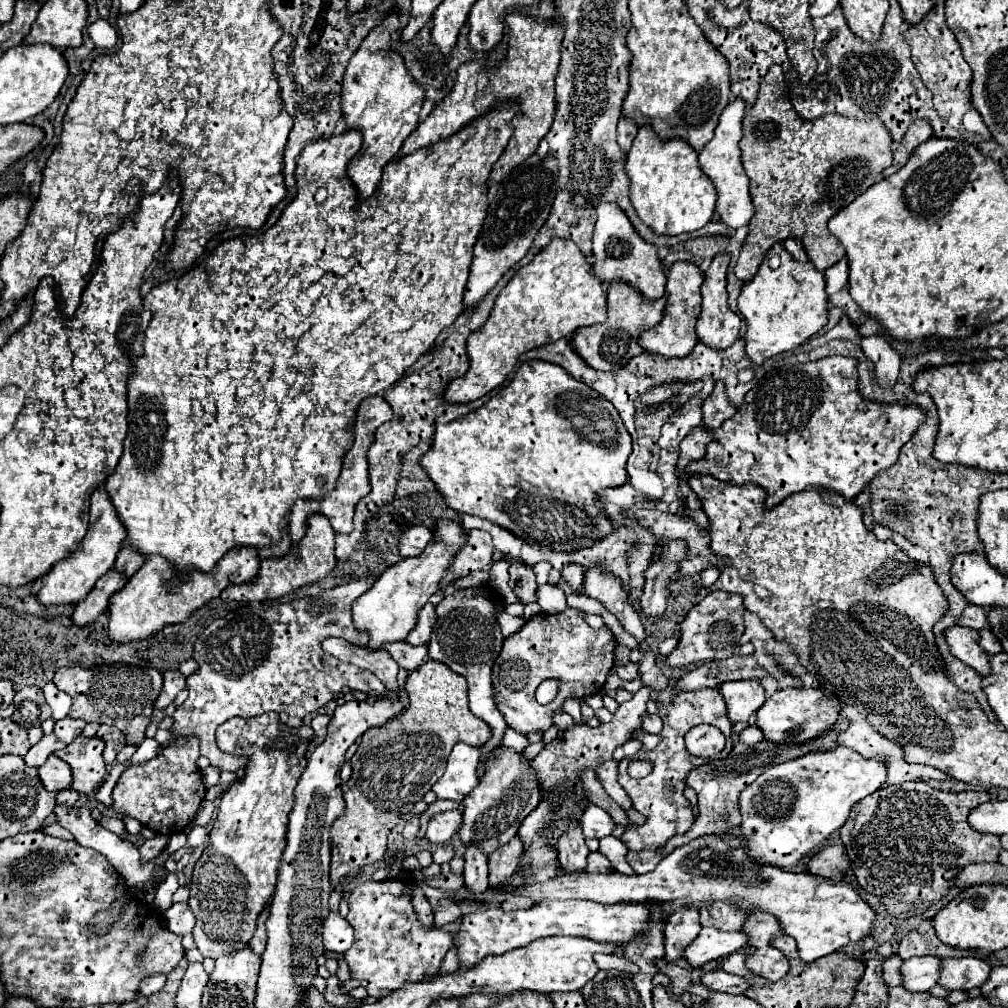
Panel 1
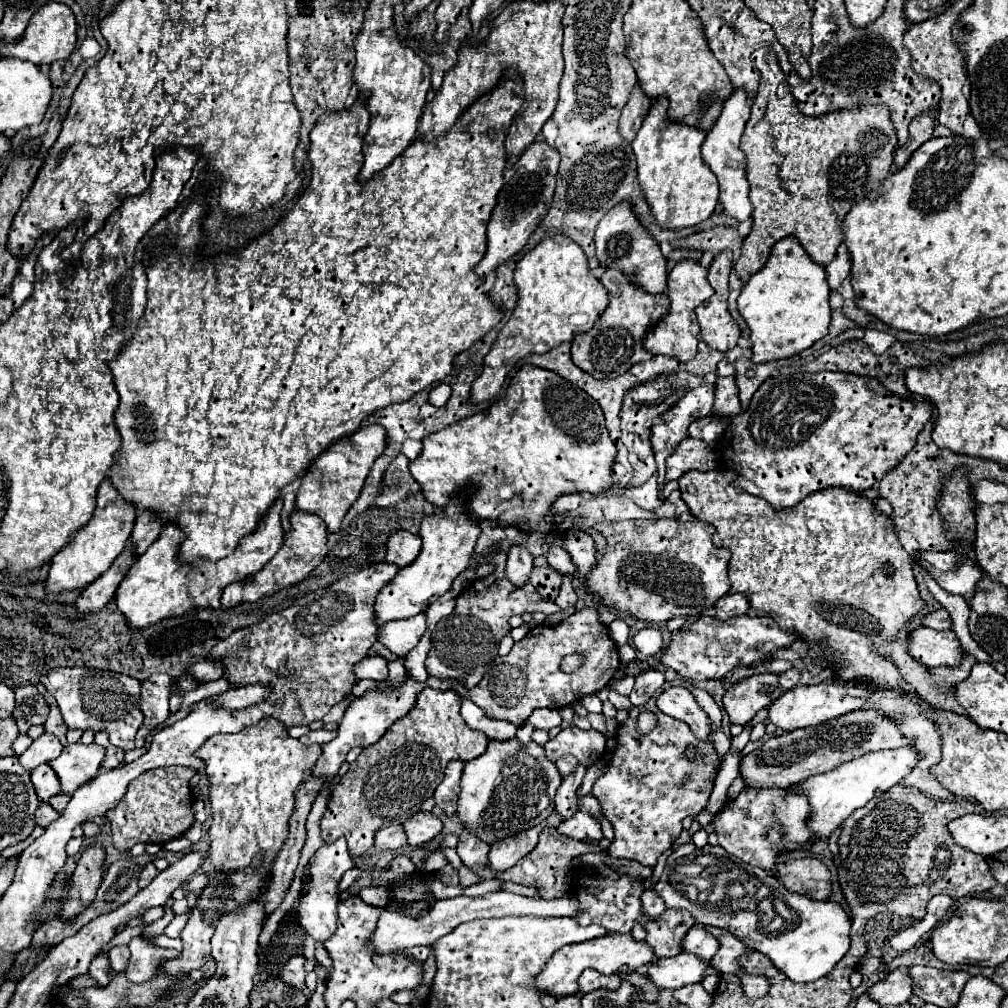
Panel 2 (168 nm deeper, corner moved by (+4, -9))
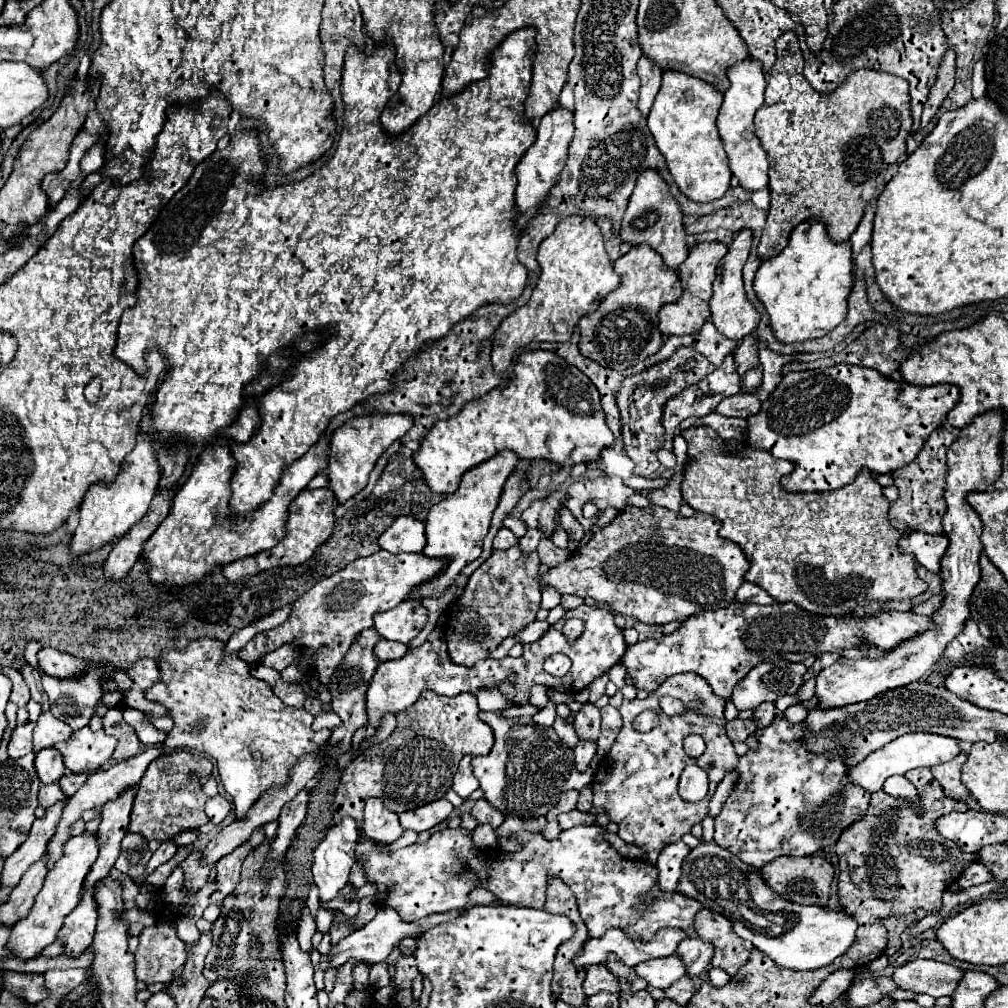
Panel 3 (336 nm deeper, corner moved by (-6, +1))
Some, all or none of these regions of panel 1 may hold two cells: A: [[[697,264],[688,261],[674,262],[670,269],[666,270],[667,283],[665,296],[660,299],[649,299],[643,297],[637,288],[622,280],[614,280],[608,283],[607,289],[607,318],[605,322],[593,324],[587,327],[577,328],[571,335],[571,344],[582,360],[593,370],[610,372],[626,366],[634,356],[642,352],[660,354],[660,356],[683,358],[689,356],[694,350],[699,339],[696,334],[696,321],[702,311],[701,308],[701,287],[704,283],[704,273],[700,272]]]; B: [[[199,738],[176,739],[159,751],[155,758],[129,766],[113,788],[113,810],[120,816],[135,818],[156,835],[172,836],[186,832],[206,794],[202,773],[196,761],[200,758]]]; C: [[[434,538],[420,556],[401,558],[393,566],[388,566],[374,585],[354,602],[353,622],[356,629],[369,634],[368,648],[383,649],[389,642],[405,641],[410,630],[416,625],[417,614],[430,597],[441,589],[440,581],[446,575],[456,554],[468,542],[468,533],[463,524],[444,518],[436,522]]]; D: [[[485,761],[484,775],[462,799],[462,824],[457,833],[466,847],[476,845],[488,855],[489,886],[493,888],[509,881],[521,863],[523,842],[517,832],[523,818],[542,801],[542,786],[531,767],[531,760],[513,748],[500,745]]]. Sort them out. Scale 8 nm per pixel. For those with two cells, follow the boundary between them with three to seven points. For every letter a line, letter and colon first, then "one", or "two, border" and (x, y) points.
A: two, border (665, 294), (666, 302), (661, 319), (638, 338), (638, 344), (645, 350)
B: one
C: one
D: two, border (516, 835), (502, 845), (488, 855)

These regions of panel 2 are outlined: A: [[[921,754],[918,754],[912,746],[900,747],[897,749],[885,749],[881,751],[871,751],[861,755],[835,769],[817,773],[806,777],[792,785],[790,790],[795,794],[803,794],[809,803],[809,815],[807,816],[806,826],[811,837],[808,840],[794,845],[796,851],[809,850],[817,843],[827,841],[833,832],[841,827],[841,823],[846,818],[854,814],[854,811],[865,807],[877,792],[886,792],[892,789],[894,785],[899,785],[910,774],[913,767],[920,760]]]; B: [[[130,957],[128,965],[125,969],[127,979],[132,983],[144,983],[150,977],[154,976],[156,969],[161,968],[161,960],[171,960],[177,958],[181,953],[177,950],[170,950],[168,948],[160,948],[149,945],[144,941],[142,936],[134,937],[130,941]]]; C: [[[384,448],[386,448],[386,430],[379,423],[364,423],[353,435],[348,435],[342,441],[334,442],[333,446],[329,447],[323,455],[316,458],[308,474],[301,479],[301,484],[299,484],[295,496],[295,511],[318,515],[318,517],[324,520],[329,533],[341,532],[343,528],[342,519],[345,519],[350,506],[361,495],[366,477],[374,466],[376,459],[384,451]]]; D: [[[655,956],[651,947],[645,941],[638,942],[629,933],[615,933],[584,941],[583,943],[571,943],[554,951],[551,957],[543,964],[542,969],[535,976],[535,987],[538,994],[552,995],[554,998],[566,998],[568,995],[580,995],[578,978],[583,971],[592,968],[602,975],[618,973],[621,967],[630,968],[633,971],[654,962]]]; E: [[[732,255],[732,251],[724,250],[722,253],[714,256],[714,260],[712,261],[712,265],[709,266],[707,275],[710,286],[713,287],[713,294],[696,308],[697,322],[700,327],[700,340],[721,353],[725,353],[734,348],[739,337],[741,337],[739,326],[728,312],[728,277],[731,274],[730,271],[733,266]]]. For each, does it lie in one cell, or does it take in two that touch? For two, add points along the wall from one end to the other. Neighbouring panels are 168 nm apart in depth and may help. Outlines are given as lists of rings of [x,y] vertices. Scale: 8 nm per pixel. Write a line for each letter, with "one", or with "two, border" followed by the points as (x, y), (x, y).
A: one
B: one
C: one
D: one
E: one

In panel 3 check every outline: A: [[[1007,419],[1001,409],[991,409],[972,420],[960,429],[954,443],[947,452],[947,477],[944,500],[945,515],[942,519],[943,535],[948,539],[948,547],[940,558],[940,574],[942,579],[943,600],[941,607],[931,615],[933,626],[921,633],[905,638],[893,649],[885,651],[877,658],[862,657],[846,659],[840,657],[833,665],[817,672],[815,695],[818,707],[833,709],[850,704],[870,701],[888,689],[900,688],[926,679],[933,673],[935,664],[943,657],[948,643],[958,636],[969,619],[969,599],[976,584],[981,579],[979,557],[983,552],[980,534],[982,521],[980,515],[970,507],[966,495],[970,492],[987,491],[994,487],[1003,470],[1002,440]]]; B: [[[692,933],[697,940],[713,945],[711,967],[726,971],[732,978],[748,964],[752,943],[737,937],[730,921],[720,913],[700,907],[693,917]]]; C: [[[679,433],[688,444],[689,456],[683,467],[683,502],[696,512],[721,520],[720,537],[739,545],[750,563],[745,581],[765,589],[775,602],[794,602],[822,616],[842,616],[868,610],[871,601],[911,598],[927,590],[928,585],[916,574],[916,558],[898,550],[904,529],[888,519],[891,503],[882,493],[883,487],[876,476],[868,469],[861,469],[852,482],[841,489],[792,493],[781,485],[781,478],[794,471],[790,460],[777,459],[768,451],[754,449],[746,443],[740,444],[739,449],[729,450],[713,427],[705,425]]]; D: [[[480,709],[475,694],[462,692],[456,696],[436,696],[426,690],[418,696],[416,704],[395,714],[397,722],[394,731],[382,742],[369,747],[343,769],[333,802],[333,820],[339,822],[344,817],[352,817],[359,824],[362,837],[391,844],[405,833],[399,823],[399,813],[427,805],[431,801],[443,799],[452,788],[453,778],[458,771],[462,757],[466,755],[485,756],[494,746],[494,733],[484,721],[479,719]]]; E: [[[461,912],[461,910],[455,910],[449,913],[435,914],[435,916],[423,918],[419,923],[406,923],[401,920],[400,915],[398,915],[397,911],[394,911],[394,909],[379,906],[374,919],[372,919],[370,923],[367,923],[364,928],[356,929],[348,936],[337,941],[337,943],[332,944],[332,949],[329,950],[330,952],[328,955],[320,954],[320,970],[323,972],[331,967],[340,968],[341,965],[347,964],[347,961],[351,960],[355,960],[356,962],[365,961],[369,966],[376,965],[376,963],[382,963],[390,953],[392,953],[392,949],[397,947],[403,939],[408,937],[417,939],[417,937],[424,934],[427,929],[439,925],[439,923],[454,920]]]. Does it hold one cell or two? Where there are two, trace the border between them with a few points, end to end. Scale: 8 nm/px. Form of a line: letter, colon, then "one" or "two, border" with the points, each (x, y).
A: one
B: one
C: one
D: two, border (398, 814), (384, 805), (378, 797), (371, 796), (364, 802), (362, 819), (359, 823)
E: one

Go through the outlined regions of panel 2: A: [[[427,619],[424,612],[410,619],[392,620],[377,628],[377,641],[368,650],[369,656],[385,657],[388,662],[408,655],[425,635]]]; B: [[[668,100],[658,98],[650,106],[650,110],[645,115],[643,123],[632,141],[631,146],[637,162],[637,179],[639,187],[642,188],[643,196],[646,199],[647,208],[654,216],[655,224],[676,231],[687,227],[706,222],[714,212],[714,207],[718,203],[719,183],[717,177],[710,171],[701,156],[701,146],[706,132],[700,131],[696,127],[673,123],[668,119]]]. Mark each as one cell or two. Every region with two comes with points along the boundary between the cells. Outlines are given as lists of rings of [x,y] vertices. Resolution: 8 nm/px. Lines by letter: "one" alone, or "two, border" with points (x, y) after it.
A: two, border (377, 641), (381, 642), (395, 655), (401, 657)
B: one

